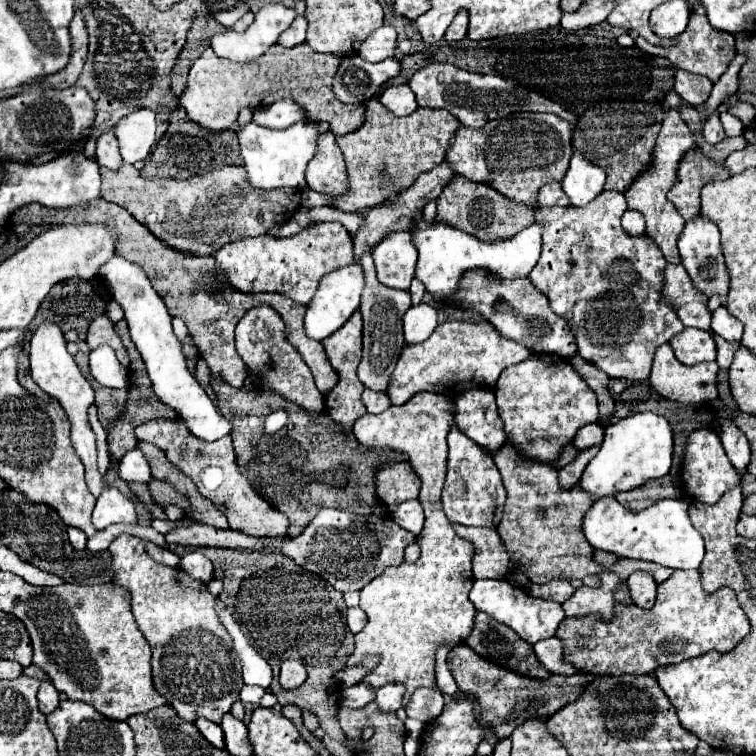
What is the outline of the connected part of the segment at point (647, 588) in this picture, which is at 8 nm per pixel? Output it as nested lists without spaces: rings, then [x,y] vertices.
[[[636,571],[628,577],[628,589],[630,589],[630,597],[634,601],[634,605],[642,607],[642,609],[652,609],[654,599],[656,599],[656,581],[652,579],[650,573],[644,571]]]

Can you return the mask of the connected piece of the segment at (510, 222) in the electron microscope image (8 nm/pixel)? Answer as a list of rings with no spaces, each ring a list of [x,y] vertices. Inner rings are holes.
[[[456,175],[452,183],[442,191],[438,197],[438,219],[450,223],[452,227],[474,235],[480,241],[494,241],[494,239],[510,239],[512,235],[520,233],[524,227],[534,223],[534,209],[520,207],[512,201],[508,201],[504,195],[500,195],[496,189],[484,185],[484,183],[472,183],[464,179],[462,175]]]

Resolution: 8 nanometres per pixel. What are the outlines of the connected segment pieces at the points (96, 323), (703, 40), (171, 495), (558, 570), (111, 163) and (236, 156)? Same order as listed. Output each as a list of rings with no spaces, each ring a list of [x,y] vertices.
[[[98,315],[98,317],[90,323],[86,343],[88,343],[90,349],[96,349],[96,347],[100,347],[100,345],[110,345],[110,347],[116,351],[118,361],[120,361],[124,367],[130,365],[130,357],[128,357],[128,353],[126,353],[120,337],[116,335],[112,321],[110,321],[106,315]]]
[[[702,3],[694,5],[690,11],[690,23],[686,27],[686,31],[682,35],[676,37],[676,43],[670,45],[668,49],[660,47],[660,45],[652,45],[648,43],[644,37],[636,39],[636,47],[640,47],[642,51],[648,51],[650,55],[660,55],[660,57],[668,57],[678,69],[696,73],[696,75],[704,75],[708,77],[712,83],[716,83],[728,69],[730,61],[736,57],[736,49],[734,49],[734,35],[726,33],[726,31],[716,31],[706,17],[706,9]]]
[[[152,479],[148,487],[154,503],[158,503],[160,507],[177,505],[180,509],[188,511],[188,499],[180,499],[180,495],[176,495],[176,491],[172,491],[172,487],[168,487],[166,483],[156,483],[156,479]]]
[[[506,443],[498,453],[492,455],[494,463],[502,475],[504,487],[508,491],[508,499],[506,499],[506,507],[504,507],[504,517],[498,525],[498,535],[510,555],[510,571],[512,573],[524,573],[532,583],[548,583],[552,579],[584,579],[588,575],[594,573],[602,573],[602,571],[612,571],[608,567],[600,567],[594,561],[594,549],[588,547],[590,543],[582,531],[582,523],[588,507],[592,507],[594,499],[580,491],[580,487],[574,487],[572,491],[564,491],[558,485],[558,473],[550,463],[538,463],[534,459],[526,459],[524,455],[520,455],[516,451],[516,447],[512,443]]]
[[[112,129],[98,137],[98,143],[96,143],[96,161],[102,167],[114,169],[114,171],[122,167],[122,157],[118,153],[118,141],[116,141]]]
[[[178,107],[170,115],[170,125],[166,135],[156,143],[154,155],[146,161],[142,175],[146,179],[160,179],[160,177],[170,177],[170,179],[188,179],[206,171],[212,171],[214,167],[224,167],[224,165],[244,165],[240,147],[236,143],[236,133],[234,131],[220,131],[212,133],[206,127],[200,127],[198,123],[190,121],[186,111]]]

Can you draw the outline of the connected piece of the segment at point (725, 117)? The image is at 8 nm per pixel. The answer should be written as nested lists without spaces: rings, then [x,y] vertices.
[[[720,113],[720,121],[722,121],[722,125],[724,125],[724,129],[726,129],[726,135],[728,135],[728,137],[738,137],[738,135],[744,135],[744,131],[746,131],[744,123],[742,123],[736,115]]]

